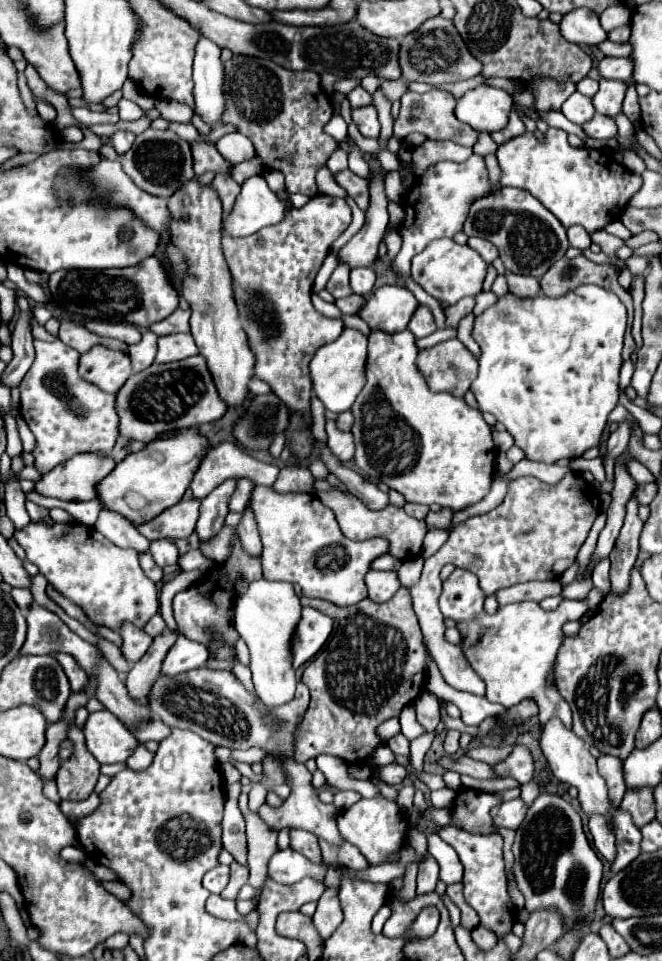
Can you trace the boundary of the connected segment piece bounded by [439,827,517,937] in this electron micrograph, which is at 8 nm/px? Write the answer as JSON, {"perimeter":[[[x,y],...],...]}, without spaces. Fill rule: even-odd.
{"perimeter":[[[441,827],[439,837],[457,851],[465,867],[465,875],[463,875],[465,899],[479,913],[481,925],[491,929],[495,935],[505,937],[513,927],[517,909],[513,907],[513,901],[507,893],[507,877],[505,877],[505,863],[503,863],[503,837],[499,833],[475,835],[457,827]]]}

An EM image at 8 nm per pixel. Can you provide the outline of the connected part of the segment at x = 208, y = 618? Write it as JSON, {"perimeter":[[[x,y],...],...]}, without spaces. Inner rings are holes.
{"perimeter":[[[235,535],[235,539],[231,541],[231,555],[221,563],[221,567],[217,567],[217,563],[215,563],[199,583],[193,583],[191,587],[187,587],[185,591],[181,591],[173,597],[173,613],[175,613],[179,633],[183,633],[187,639],[199,641],[203,645],[209,645],[211,637],[219,635],[223,639],[223,643],[227,643],[235,651],[235,643],[239,639],[239,633],[237,633],[235,621],[233,621],[237,581],[245,579],[247,583],[251,583],[261,577],[263,577],[261,575],[261,559],[251,557],[243,549],[239,537]]]}

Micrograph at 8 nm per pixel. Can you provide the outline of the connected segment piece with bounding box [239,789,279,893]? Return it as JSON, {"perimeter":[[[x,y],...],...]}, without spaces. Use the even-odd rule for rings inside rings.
{"perimeter":[[[243,789],[239,799],[241,811],[247,821],[247,845],[249,845],[249,885],[253,885],[259,893],[265,877],[267,877],[267,863],[279,851],[277,847],[277,831],[271,829],[263,819],[247,809],[247,791]]]}

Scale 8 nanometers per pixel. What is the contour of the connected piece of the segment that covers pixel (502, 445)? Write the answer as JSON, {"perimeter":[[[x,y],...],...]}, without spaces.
{"perimeter":[[[495,426],[491,430],[494,444],[499,451],[507,452],[514,445],[514,439],[507,431],[500,432]]]}

